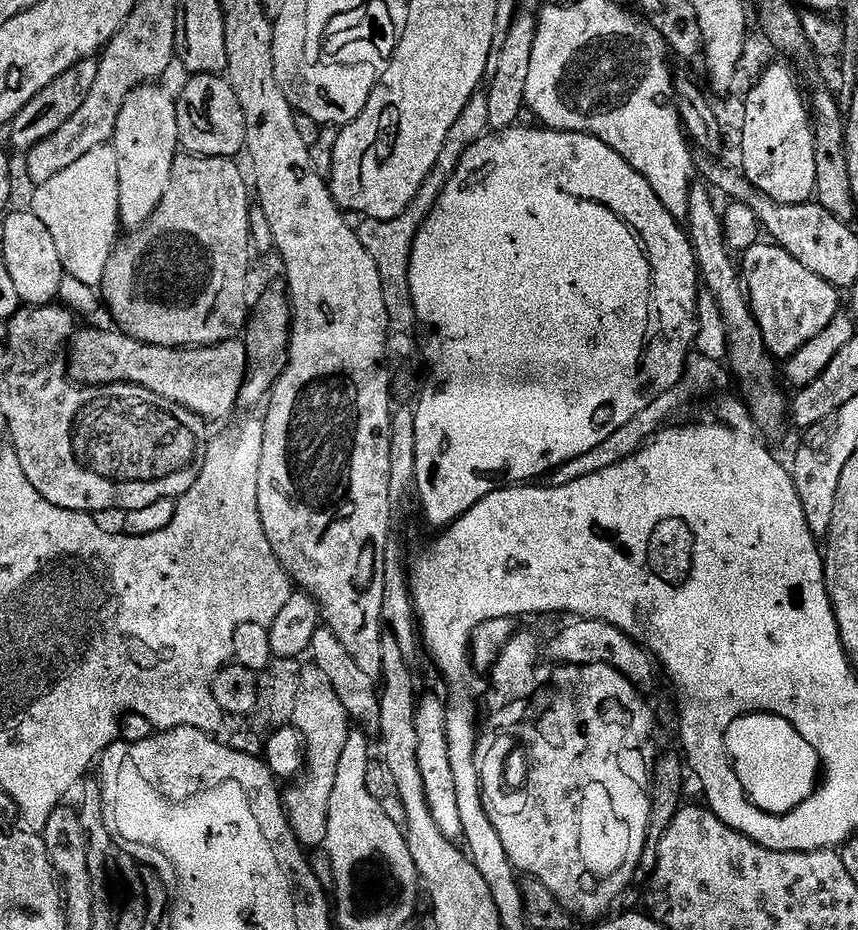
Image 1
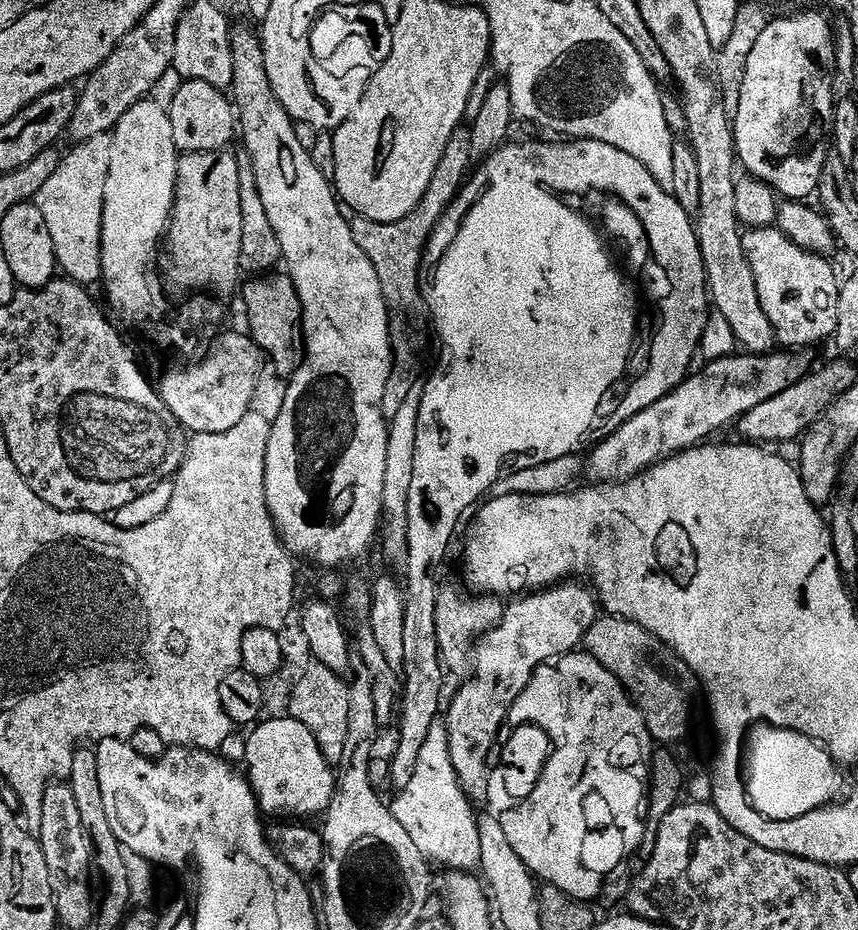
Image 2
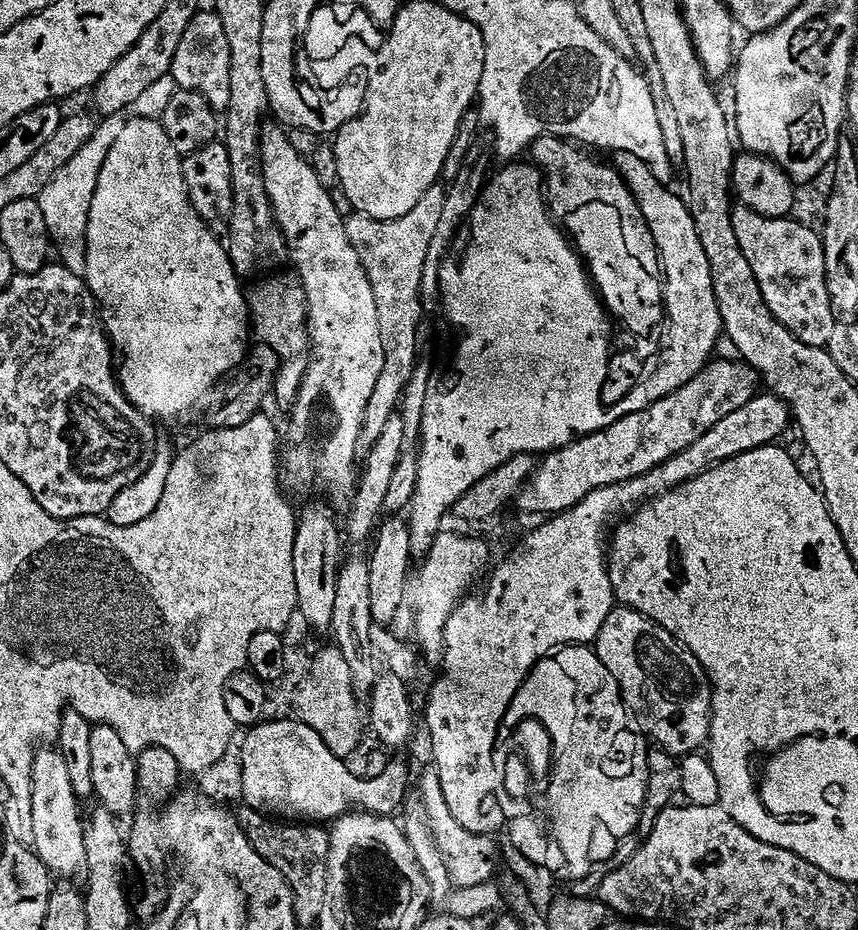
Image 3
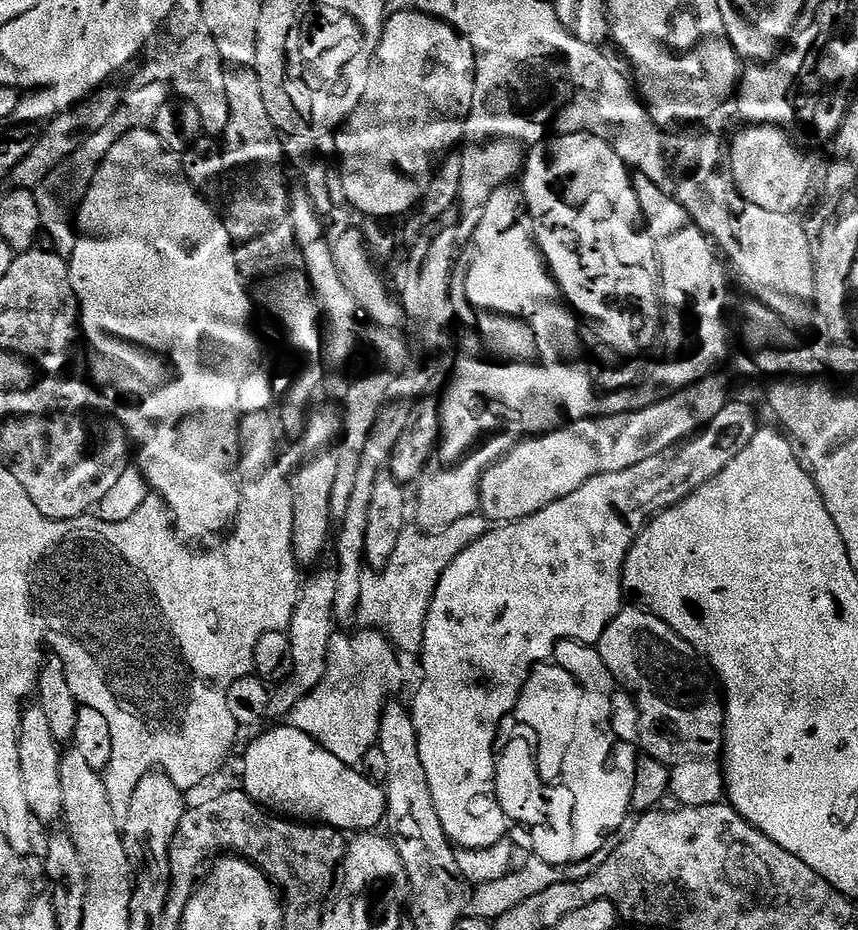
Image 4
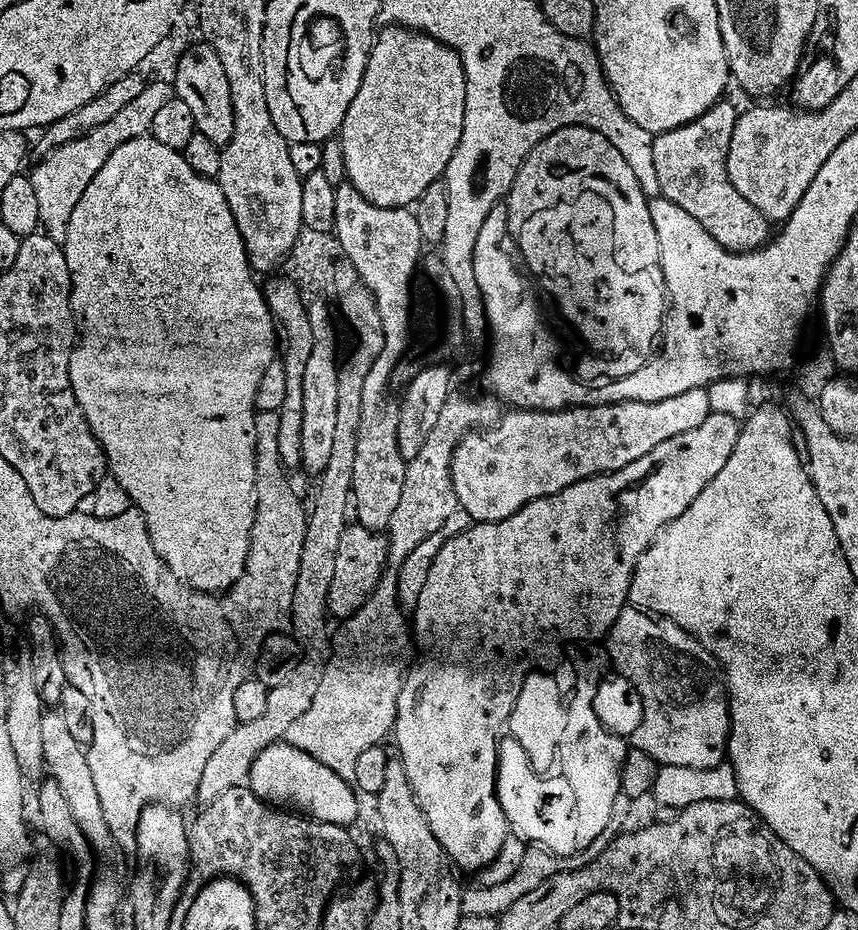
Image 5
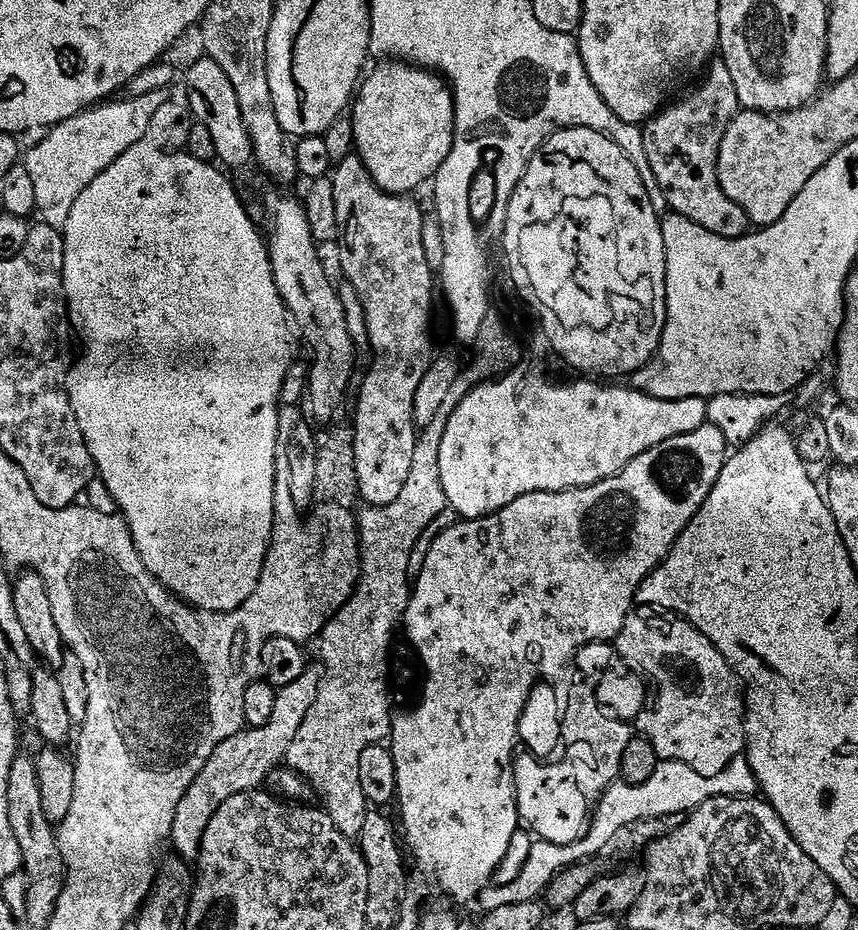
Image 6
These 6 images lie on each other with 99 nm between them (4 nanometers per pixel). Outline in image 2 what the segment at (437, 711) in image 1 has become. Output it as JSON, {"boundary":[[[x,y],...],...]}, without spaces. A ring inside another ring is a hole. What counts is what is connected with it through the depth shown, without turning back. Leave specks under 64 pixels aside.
{"boundary":[[[447,723],[430,726],[410,786],[399,789],[395,795],[396,801],[390,804],[394,818],[402,822],[406,834],[410,834],[414,846],[422,850],[425,860],[453,872],[475,873],[481,867],[483,848],[482,838],[478,836],[478,812],[472,809],[473,801],[460,784],[454,762],[450,762]]]}

